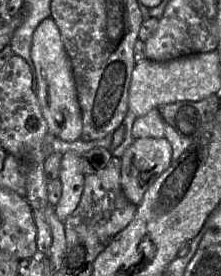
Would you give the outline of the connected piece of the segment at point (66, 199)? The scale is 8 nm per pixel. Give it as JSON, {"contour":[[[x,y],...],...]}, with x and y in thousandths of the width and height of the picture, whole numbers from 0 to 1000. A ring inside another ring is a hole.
{"contour":[[[303,551],[285,558],[271,594],[267,652],[281,667],[281,707],[249,746],[249,772],[276,804],[348,754],[376,688],[385,634],[362,616],[362,569],[371,554]]]}

